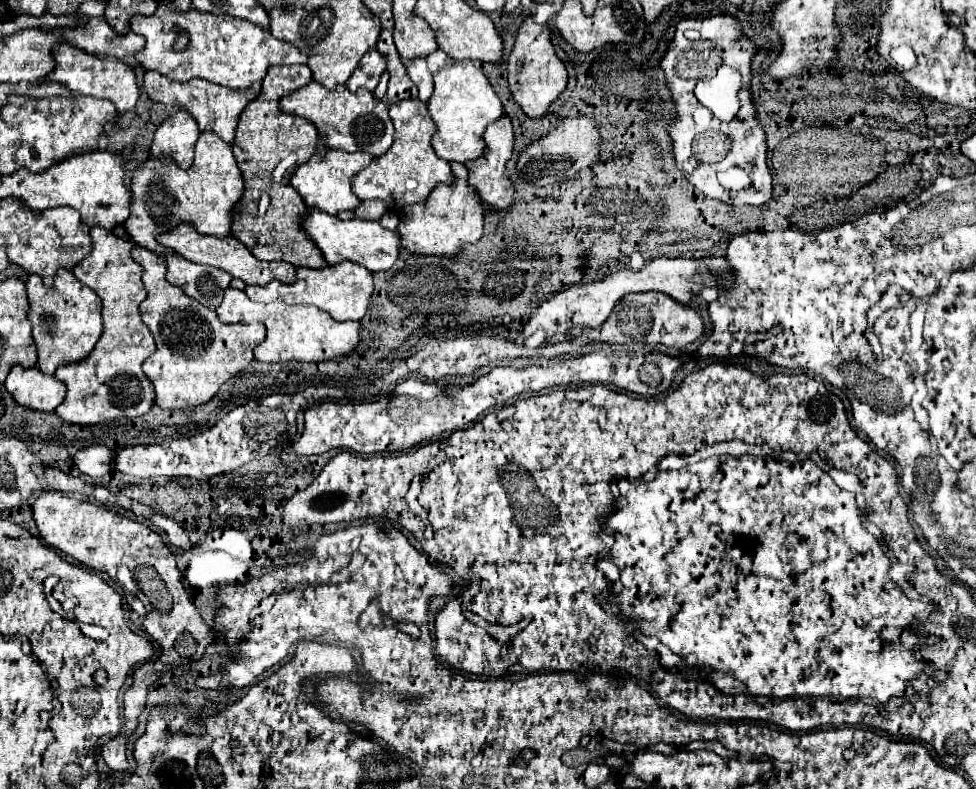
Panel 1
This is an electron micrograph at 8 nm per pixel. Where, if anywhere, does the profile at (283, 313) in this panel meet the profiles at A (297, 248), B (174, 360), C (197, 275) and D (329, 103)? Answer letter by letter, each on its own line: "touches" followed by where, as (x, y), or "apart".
A: apart
B: touches (245, 323)
C: touches (221, 300)
D: apart

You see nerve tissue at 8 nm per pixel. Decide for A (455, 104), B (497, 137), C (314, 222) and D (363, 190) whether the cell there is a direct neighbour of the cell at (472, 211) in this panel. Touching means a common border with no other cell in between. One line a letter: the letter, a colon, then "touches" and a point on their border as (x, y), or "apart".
A: touches (457, 161)
B: touches (473, 186)
C: touches (399, 238)
D: touches (432, 189)

